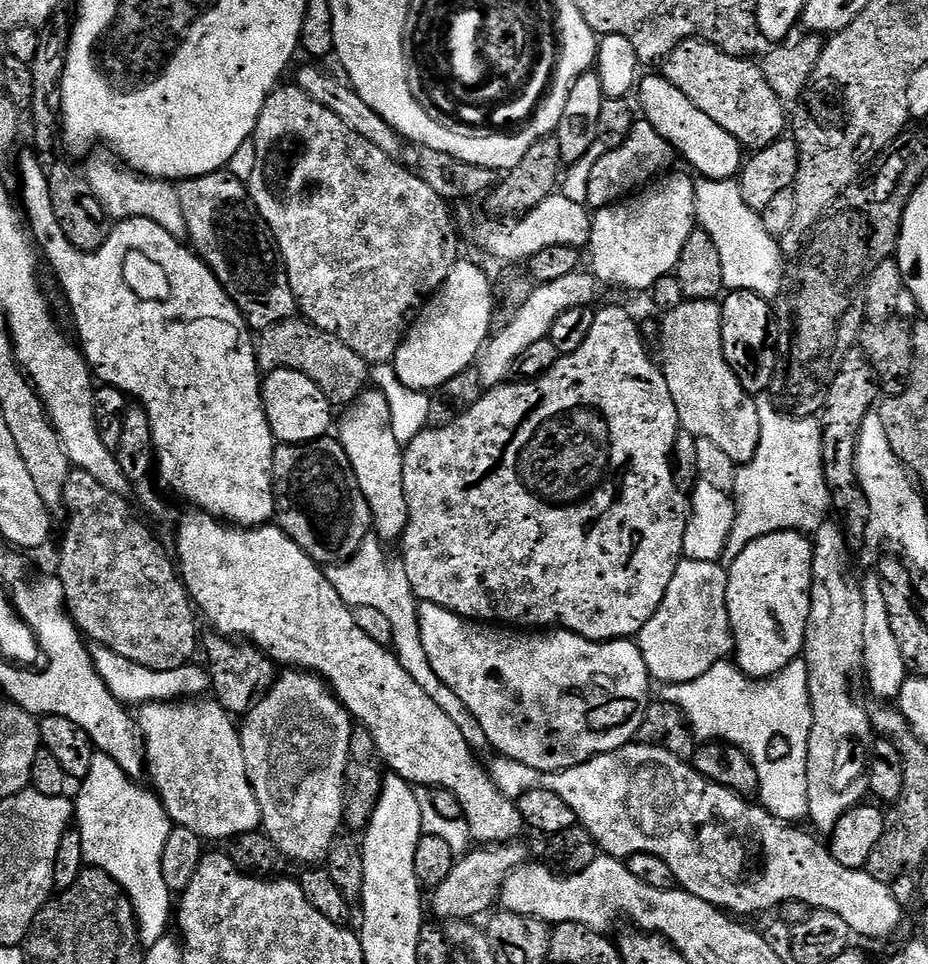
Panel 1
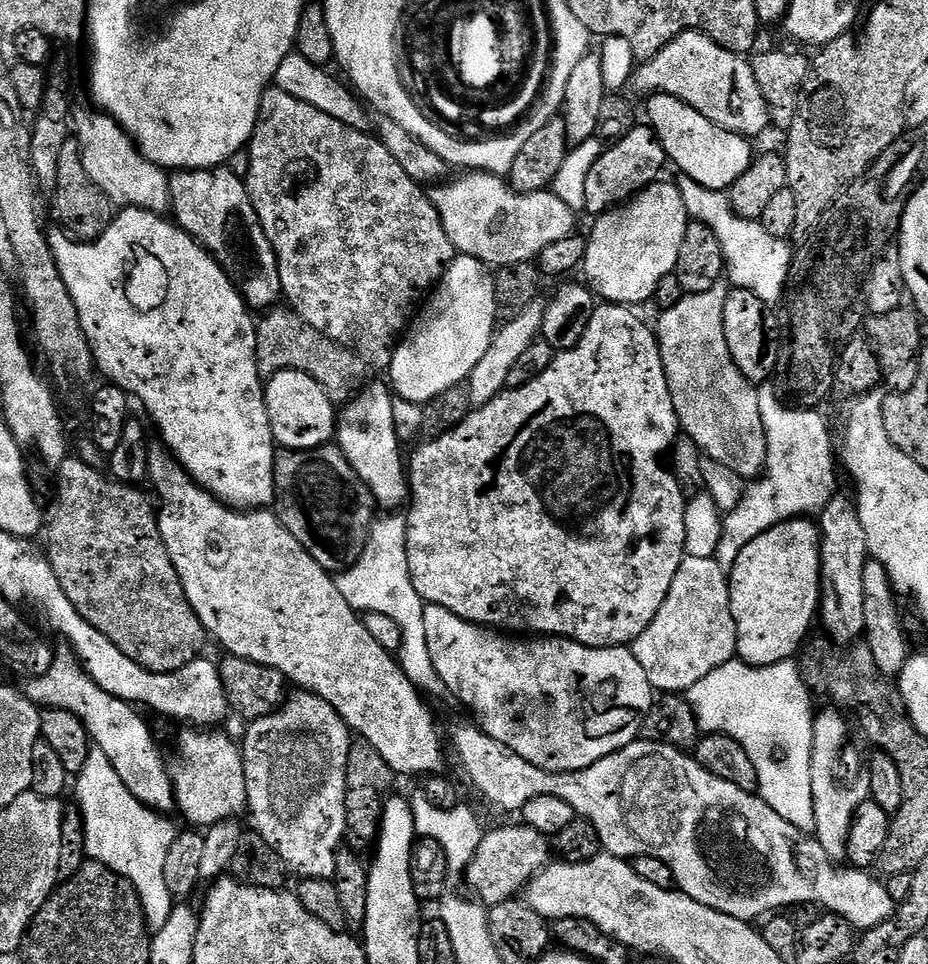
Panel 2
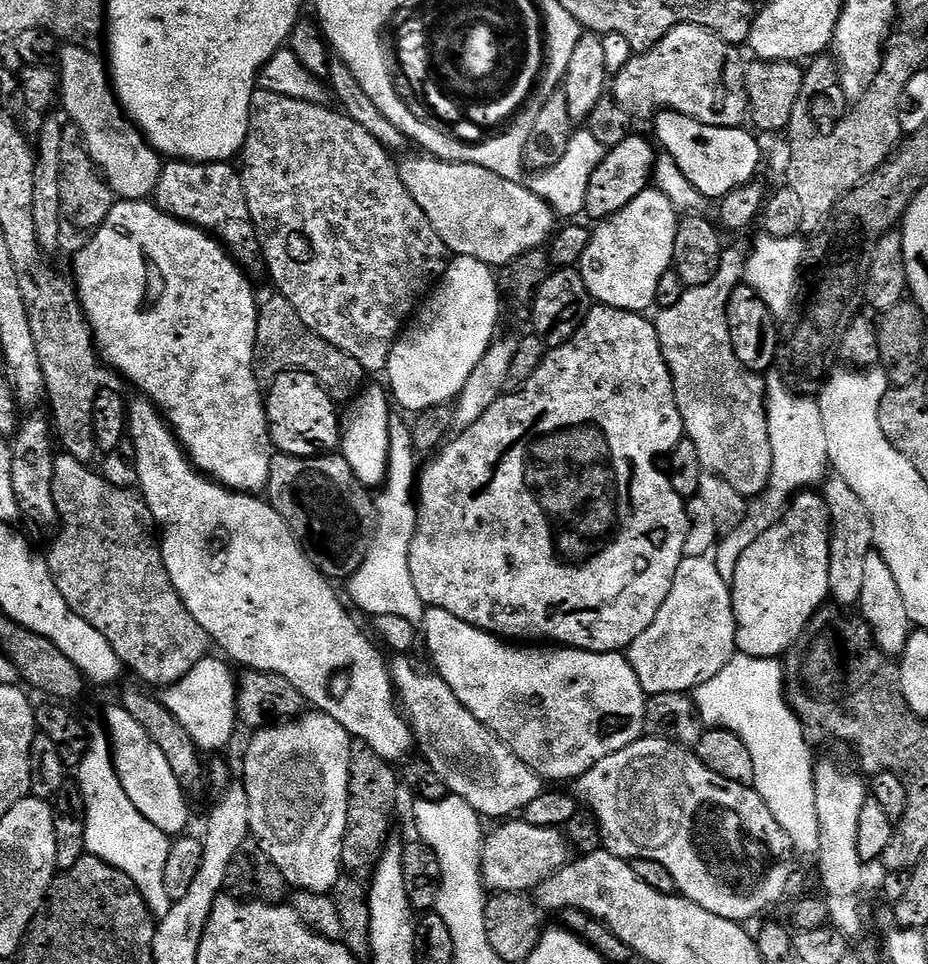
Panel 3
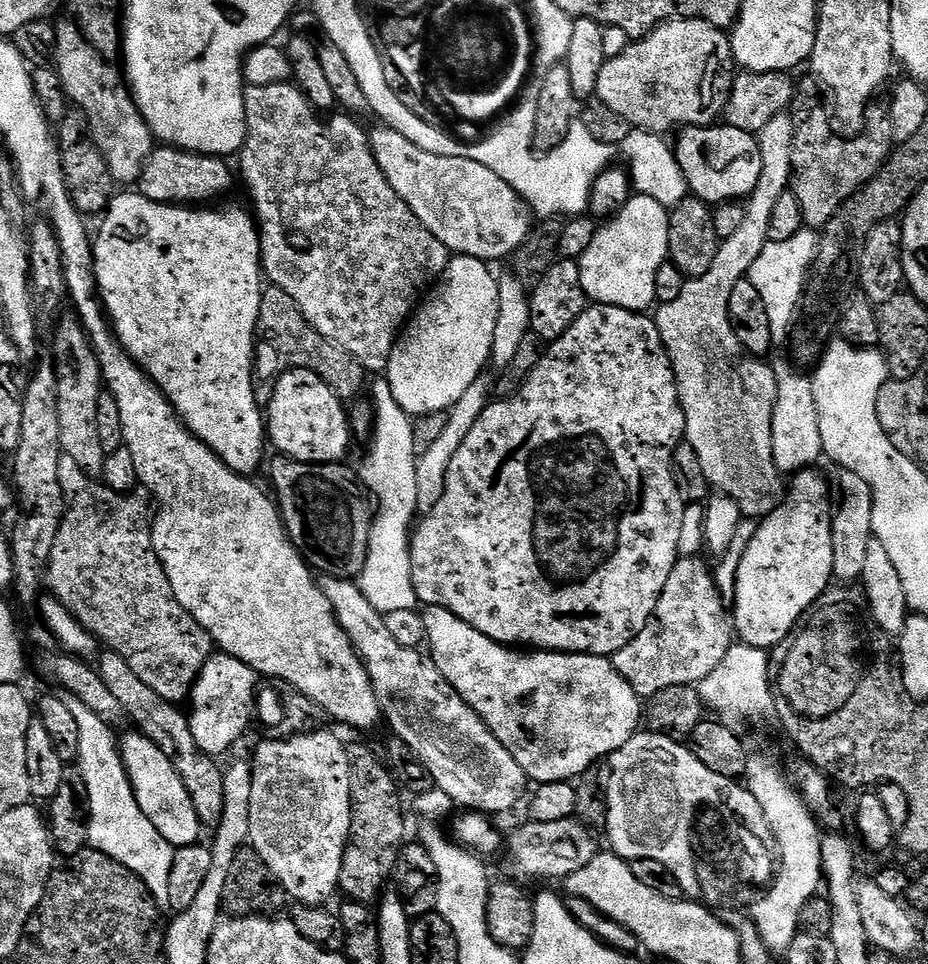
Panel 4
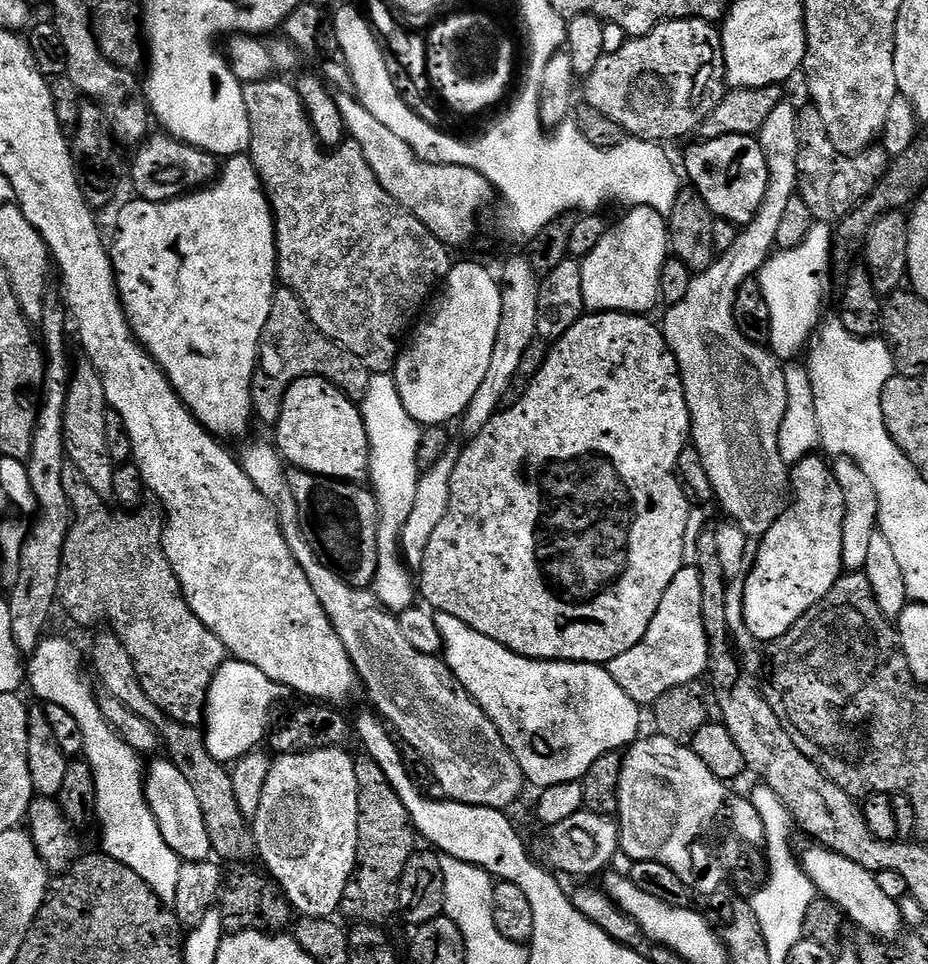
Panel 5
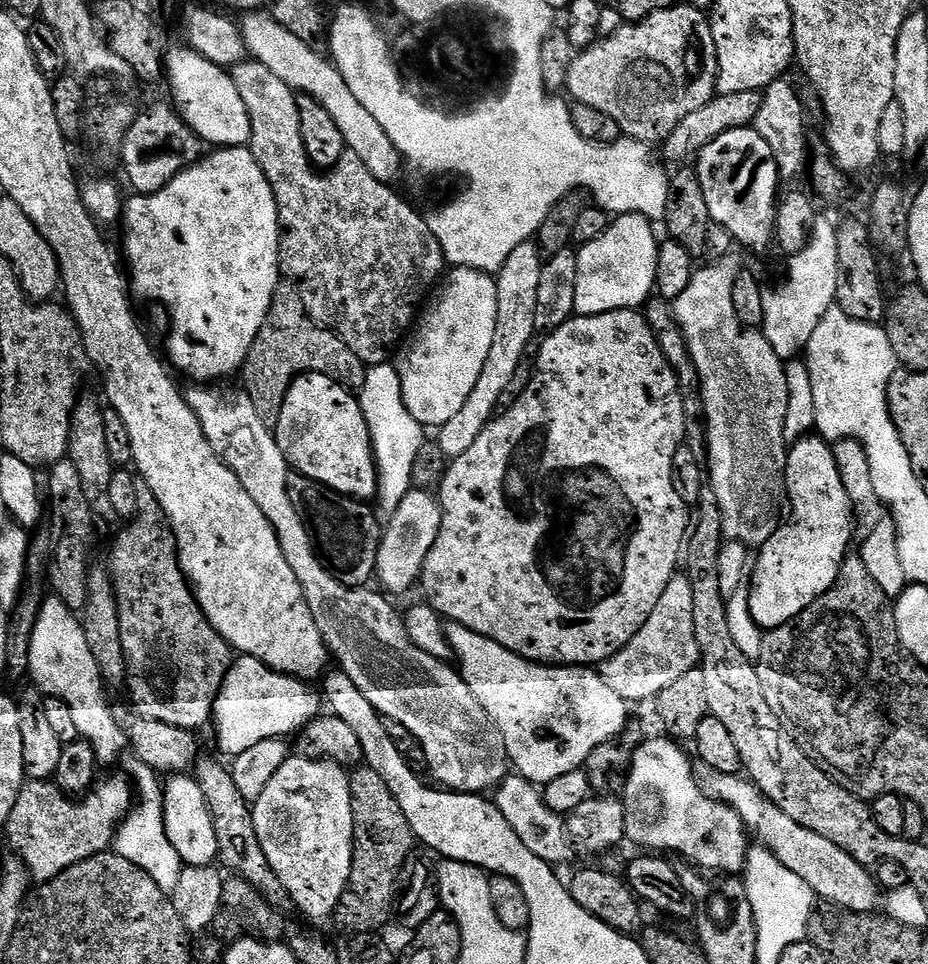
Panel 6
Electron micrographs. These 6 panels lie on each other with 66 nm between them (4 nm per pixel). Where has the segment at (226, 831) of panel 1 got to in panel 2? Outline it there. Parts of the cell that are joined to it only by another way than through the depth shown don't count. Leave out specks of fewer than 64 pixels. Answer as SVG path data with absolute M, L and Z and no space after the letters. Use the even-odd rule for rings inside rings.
M188 726L176 740L176 757L170 760L170 775L172 789L176 795L176 808L186 819L189 825L200 830L207 830L214 824L224 820L236 820L245 815L248 807L246 782L244 781L244 754L239 743L236 744L220 730L201 730L195 726Z

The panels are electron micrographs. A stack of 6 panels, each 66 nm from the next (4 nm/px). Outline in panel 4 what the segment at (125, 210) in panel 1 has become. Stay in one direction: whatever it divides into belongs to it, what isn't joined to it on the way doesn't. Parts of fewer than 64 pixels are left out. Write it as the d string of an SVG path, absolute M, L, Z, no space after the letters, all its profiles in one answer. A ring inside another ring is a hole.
M71 18L55 21L58 34L58 54L55 69L62 78L69 101L86 114L92 137L106 158L108 175L120 186L132 186L139 181L154 151L154 137L144 115L138 110L126 76L113 61L102 58Z

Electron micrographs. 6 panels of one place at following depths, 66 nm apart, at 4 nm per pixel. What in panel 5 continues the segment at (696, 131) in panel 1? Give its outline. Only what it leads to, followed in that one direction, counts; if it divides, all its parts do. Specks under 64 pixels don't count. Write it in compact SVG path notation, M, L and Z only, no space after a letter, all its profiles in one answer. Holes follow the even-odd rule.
M719 136L713 140L696 142L684 156L691 187L710 206L712 215L729 220L737 226L748 225L758 214L766 198L768 185L768 153L762 150L759 139L750 136Z

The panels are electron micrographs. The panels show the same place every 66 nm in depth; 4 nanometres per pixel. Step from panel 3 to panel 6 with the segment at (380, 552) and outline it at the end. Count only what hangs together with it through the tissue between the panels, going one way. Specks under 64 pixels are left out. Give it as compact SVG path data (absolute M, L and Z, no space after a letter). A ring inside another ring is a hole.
M391 363L373 364L368 368L366 382L358 389L358 399L372 435L372 451L378 469L378 501L387 510L395 510L403 500L409 499L411 492L408 491L413 491L414 458L418 458L418 450L426 443L426 428L406 410L402 382Z

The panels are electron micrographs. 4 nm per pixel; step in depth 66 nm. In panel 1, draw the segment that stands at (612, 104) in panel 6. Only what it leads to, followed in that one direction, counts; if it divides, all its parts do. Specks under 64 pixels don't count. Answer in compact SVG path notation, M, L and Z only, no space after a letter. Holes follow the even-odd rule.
M683 40L662 64L662 75L702 114L710 114L722 130L729 132L745 149L755 150L770 146L785 135L790 124L786 105L770 90L770 82L762 74L759 63L742 56L731 56L703 40Z

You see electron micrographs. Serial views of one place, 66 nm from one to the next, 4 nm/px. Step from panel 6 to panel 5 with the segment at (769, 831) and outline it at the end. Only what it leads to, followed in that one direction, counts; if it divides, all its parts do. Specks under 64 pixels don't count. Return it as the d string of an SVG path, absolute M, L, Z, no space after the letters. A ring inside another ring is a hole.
M813 843L811 847L805 850L804 856L799 857L799 864L816 887L817 893L836 905L847 919L849 916L858 927L868 932L866 934L869 937L885 942L899 937L902 929L900 905L879 888L876 873L858 866L858 862L850 862L850 858L822 844Z

